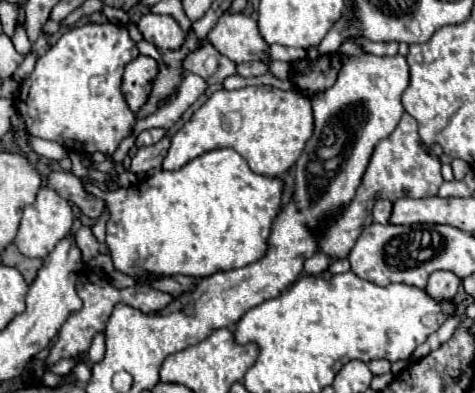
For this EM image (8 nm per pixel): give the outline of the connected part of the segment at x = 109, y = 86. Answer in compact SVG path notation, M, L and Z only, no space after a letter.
M88 23L84 27L76 27L68 33L64 33L56 45L52 45L36 63L36 69L28 79L20 83L20 91L14 99L18 113L24 117L28 125L28 133L40 139L56 141L68 151L76 153L104 153L112 155L120 141L128 137L132 131L132 125L136 123L136 115L128 109L120 83L122 83L122 71L126 63L130 63L134 57L138 57L136 43L130 39L126 27L114 25L114 23Z

